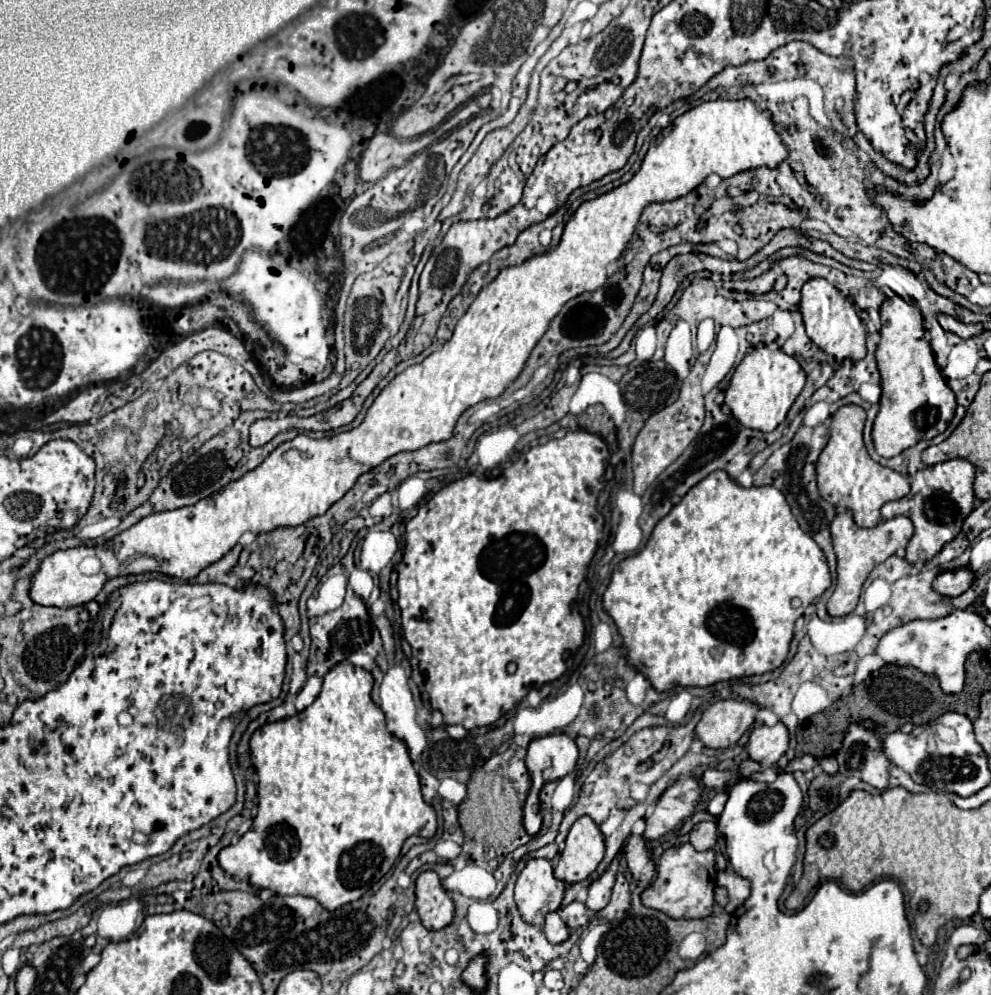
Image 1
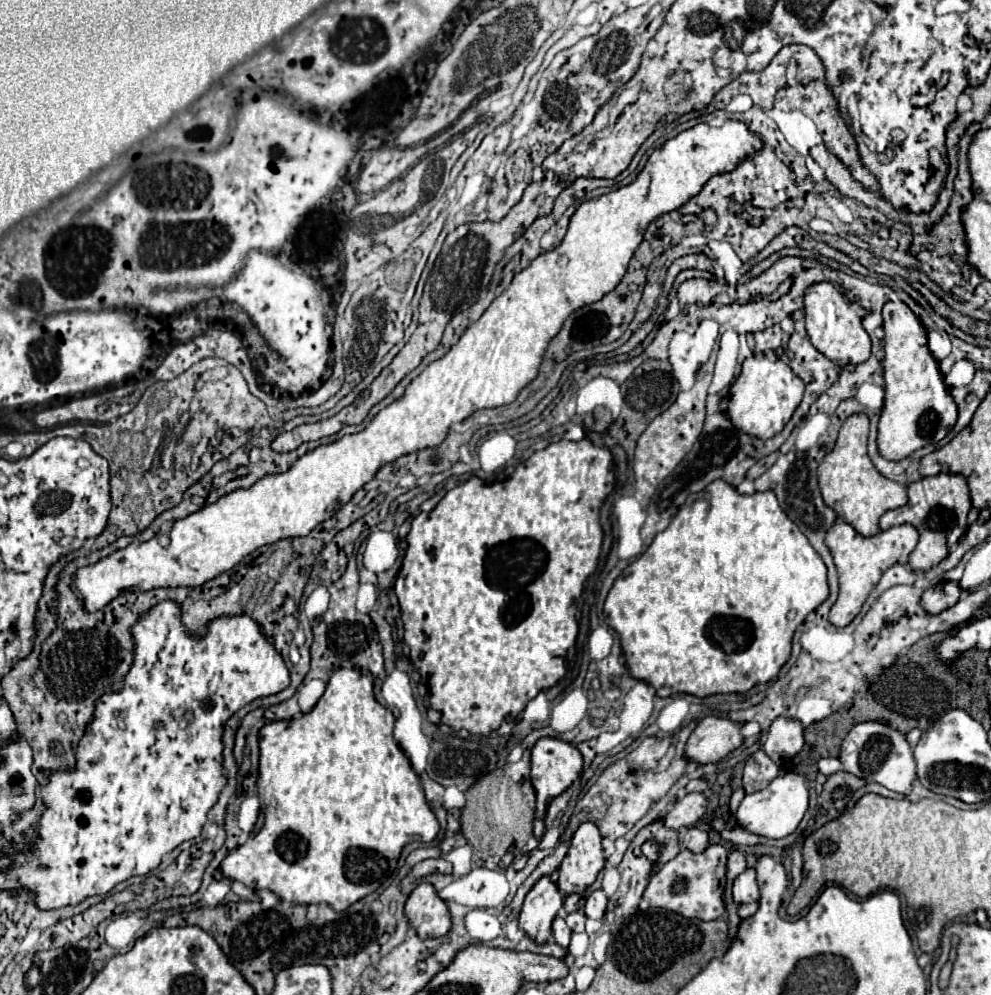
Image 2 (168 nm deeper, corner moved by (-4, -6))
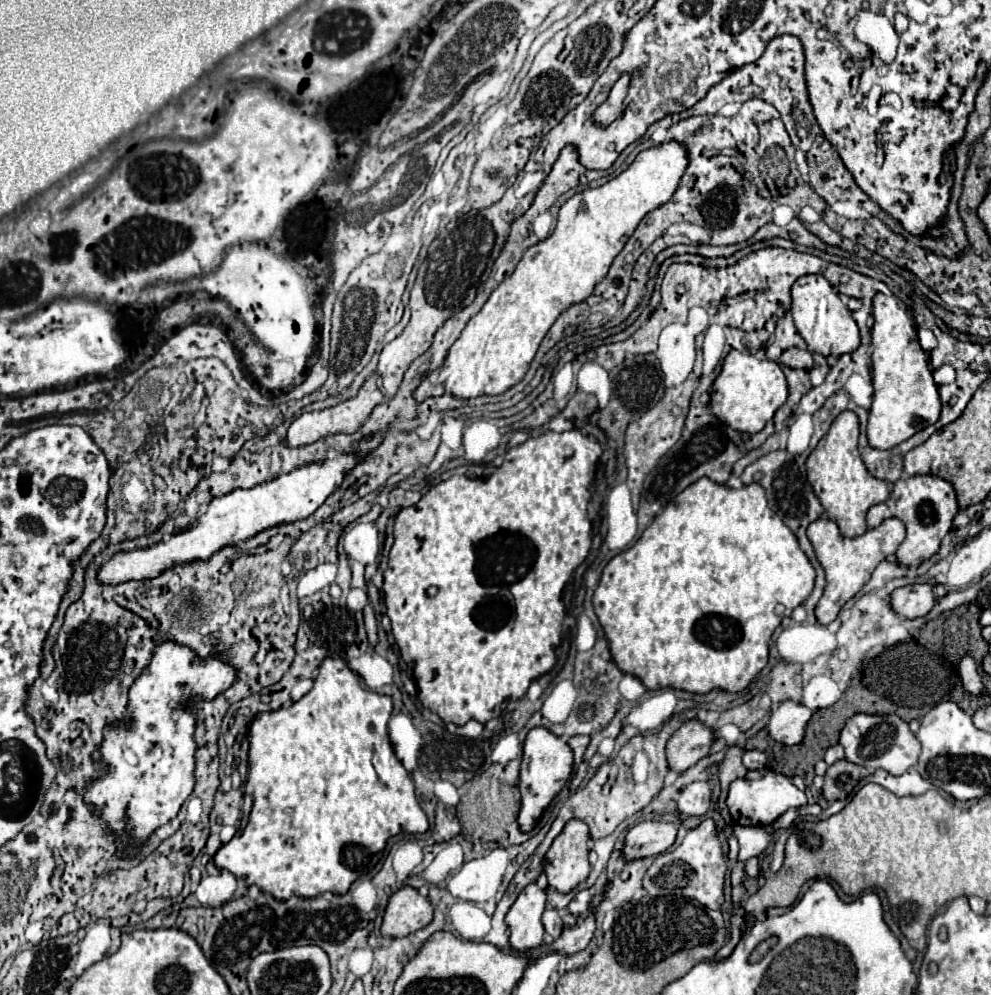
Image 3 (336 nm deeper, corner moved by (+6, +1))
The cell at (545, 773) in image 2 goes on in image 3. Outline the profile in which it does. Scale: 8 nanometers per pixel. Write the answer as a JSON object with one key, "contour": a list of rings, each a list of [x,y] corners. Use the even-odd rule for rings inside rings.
{"contour":[[[532,728],[524,740],[524,760],[520,768],[520,794],[522,794],[522,808],[518,814],[518,824],[522,832],[530,832],[540,818],[540,814],[548,808],[552,798],[564,788],[564,784],[570,780],[574,766],[572,750],[570,746],[560,738],[554,736],[546,728]]]}

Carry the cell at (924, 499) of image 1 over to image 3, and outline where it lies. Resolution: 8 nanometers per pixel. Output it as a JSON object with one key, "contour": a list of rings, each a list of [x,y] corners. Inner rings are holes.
{"contour":[[[928,474],[928,476],[900,478],[898,482],[894,482],[890,498],[882,504],[872,506],[866,514],[866,522],[870,528],[876,528],[886,518],[900,518],[908,530],[908,536],[898,546],[896,558],[900,564],[920,566],[924,560],[928,560],[932,554],[938,552],[942,538],[952,530],[952,520],[956,512],[958,512],[958,504],[952,484],[942,480],[940,476]]]}

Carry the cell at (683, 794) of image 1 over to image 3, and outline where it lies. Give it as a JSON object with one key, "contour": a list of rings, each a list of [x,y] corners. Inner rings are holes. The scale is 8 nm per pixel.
{"contour":[[[692,782],[682,788],[678,798],[678,810],[688,816],[704,816],[710,808],[712,790],[708,782]]]}

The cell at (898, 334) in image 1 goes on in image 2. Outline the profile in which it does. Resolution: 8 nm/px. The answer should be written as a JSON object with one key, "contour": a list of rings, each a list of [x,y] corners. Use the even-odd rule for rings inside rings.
{"contour":[[[888,301],[884,305],[884,351],[882,367],[886,397],[878,421],[878,451],[884,459],[900,461],[924,445],[942,441],[956,425],[958,411],[938,363],[928,349],[926,327],[902,301]]]}

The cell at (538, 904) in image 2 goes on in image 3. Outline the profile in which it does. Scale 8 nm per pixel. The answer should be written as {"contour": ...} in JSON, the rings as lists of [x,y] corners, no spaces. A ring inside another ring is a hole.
{"contour":[[[528,884],[506,914],[510,928],[510,946],[518,952],[528,952],[542,946],[544,926],[540,922],[546,906],[546,894],[536,884]]]}

